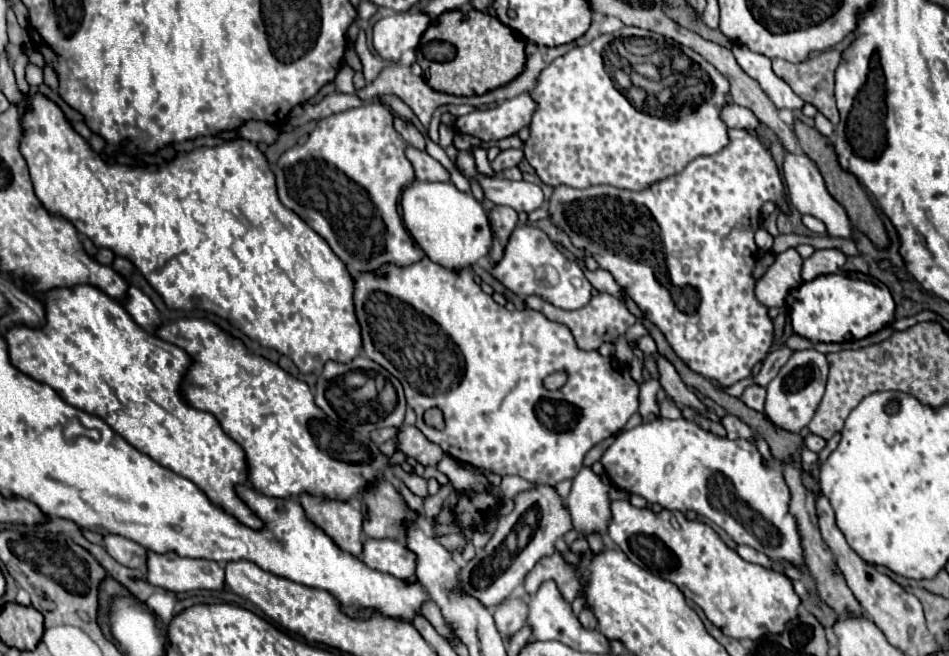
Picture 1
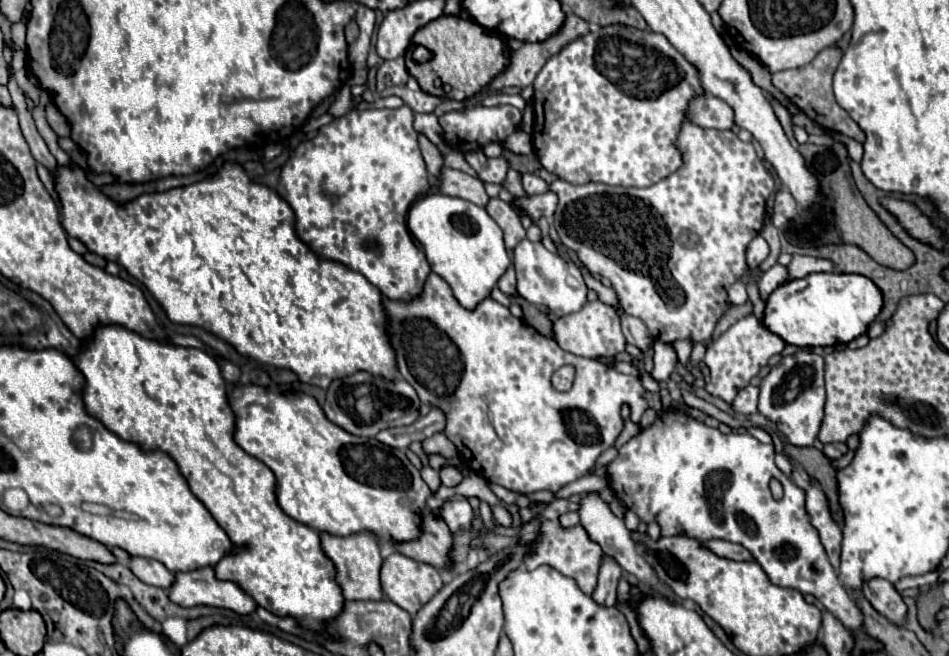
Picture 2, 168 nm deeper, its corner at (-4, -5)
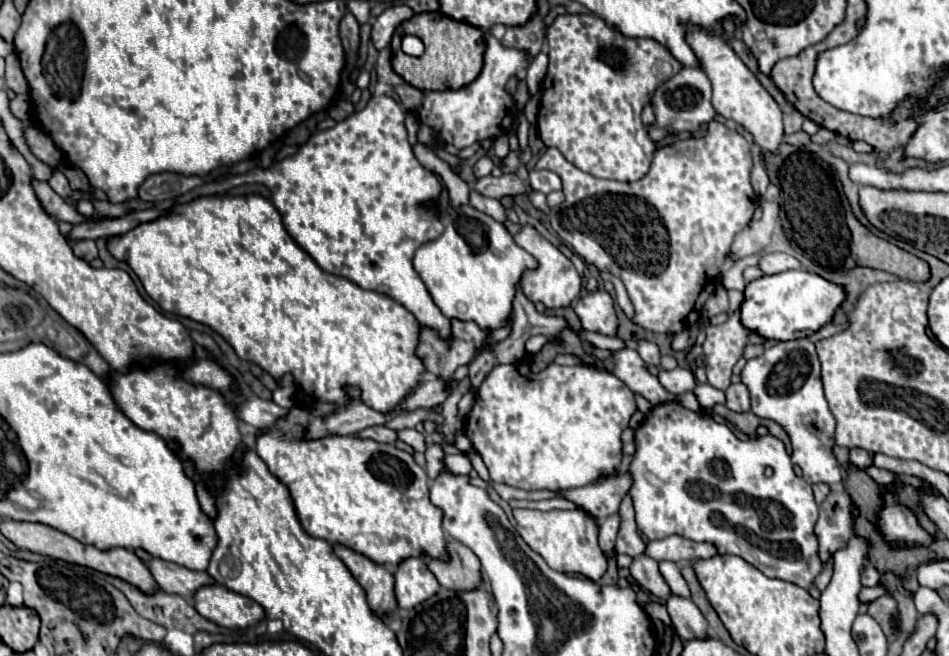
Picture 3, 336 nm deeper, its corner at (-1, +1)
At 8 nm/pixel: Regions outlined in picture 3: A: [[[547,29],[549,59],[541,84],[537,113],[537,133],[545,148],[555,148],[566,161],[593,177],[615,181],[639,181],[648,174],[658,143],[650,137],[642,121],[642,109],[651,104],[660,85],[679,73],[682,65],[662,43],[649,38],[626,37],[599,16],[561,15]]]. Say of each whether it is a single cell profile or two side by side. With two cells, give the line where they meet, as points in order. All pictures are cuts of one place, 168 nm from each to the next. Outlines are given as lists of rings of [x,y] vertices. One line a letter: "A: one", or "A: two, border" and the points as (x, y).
A: one

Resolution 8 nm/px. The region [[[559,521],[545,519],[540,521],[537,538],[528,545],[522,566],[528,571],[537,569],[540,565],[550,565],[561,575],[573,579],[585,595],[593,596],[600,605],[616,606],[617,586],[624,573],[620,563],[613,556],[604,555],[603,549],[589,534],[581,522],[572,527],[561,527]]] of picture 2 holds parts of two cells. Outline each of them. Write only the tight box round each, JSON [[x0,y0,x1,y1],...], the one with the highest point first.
[[522,519,603,596],[592,555,625,607]]

